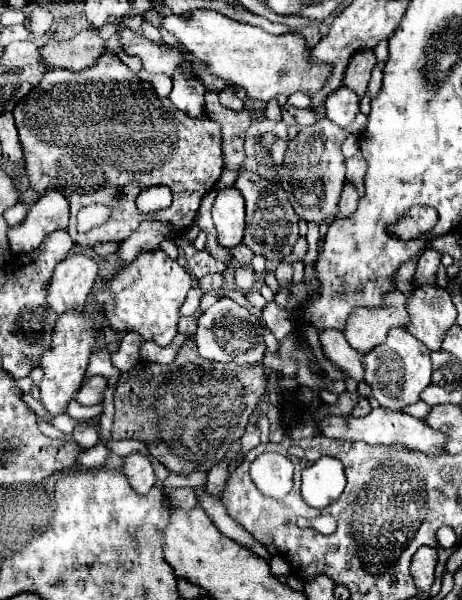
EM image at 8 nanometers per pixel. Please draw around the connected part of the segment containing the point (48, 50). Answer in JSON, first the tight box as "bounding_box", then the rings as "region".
{"bounding_box":[41,28,105,72],"region":[[[85,28],[77,36],[65,42],[45,42],[41,46],[43,58],[51,68],[67,68],[73,72],[81,72],[87,66],[95,66],[105,52],[105,40],[97,30]]]}

